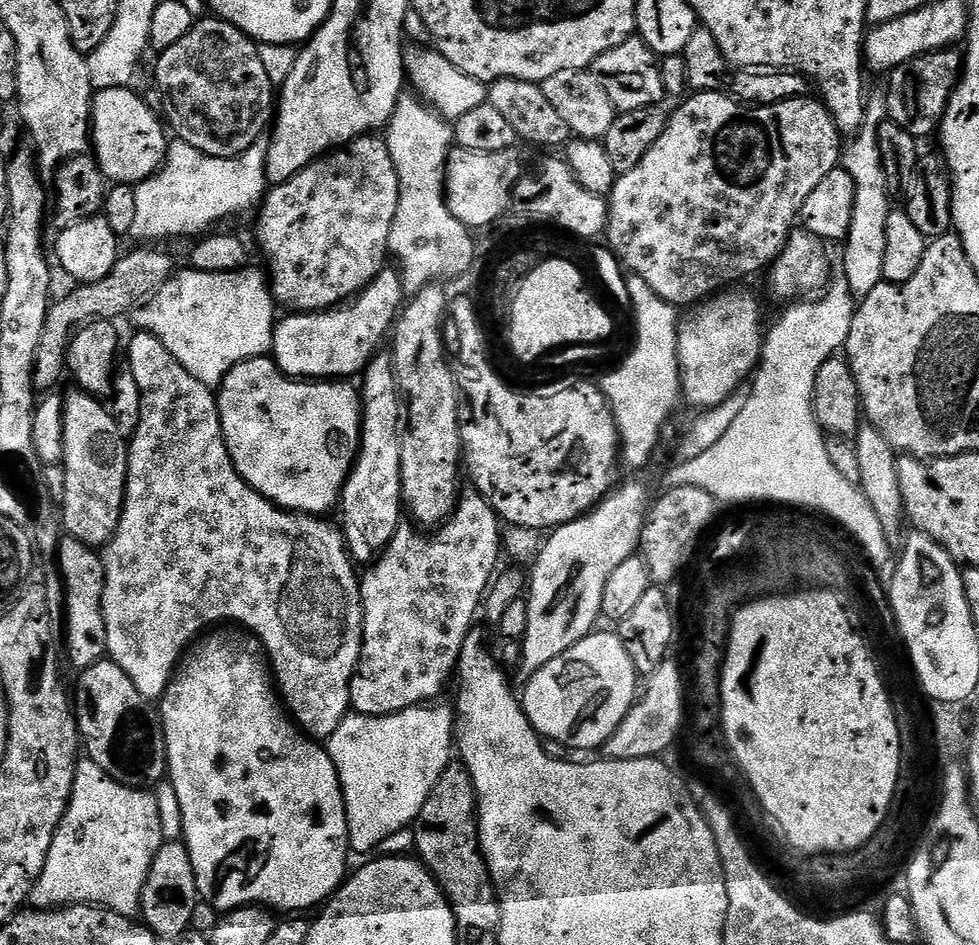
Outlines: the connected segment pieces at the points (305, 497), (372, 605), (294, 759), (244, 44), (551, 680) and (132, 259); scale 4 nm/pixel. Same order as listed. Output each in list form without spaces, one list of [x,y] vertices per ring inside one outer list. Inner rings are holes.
[[[259,356],[253,360],[242,362],[226,374],[226,378],[220,383],[216,404],[220,407],[220,421],[222,422],[222,434],[228,447],[230,458],[238,470],[238,474],[249,486],[258,494],[265,496],[269,502],[276,504],[286,512],[298,512],[317,518],[323,517],[324,512],[328,512],[337,507],[340,502],[340,492],[344,488],[344,483],[348,481],[348,476],[352,472],[352,467],[356,461],[356,455],[360,453],[360,421],[362,419],[362,405],[360,394],[355,387],[352,388],[348,382],[301,382],[290,380],[280,373],[280,367],[276,361],[268,356]]]
[[[475,490],[465,491],[457,500],[451,516],[431,534],[417,530],[411,523],[401,523],[394,538],[390,538],[390,546],[386,546],[375,564],[367,565],[365,572],[368,573],[360,576],[364,637],[360,661],[350,682],[350,708],[353,713],[389,716],[440,698],[435,696],[443,694],[448,679],[451,676],[453,679],[457,671],[464,639],[473,631],[475,624],[472,623],[478,620],[485,595],[501,567],[500,556],[502,521],[486,498]]]
[[[212,630],[201,635],[185,651],[171,684],[158,701],[158,715],[164,726],[164,737],[168,747],[168,776],[174,790],[178,790],[178,803],[182,805],[182,822],[184,823],[182,843],[187,846],[190,862],[194,866],[200,900],[213,904],[217,912],[227,914],[238,908],[263,906],[277,913],[278,911],[286,912],[282,914],[304,914],[307,913],[307,908],[314,907],[315,909],[335,896],[337,888],[344,883],[346,873],[349,871],[348,815],[344,805],[344,792],[340,789],[338,770],[330,758],[327,747],[321,746],[315,739],[305,735],[282,707],[282,701],[274,687],[274,677],[260,641],[244,630],[216,631],[220,630]]]
[[[202,18],[193,23],[190,32],[181,41],[174,42],[157,55],[156,88],[164,103],[163,119],[175,139],[190,142],[190,146],[202,154],[230,158],[250,150],[256,139],[269,131],[274,120],[274,86],[270,82],[270,74],[266,74],[259,45],[233,24],[219,18],[208,19]]]
[[[593,631],[591,636],[582,638],[570,650],[558,654],[546,666],[527,677],[528,685],[522,692],[522,707],[532,724],[533,730],[544,740],[553,740],[565,744],[568,748],[586,748],[589,750],[603,749],[604,744],[618,730],[622,718],[632,709],[638,699],[636,680],[638,673],[630,654],[626,654],[626,646],[619,635],[608,632]]]
[[[144,246],[141,252],[128,252],[117,259],[114,270],[98,282],[76,284],[73,292],[68,292],[60,301],[57,299],[46,314],[46,326],[42,326],[42,335],[38,341],[38,350],[34,357],[34,382],[37,393],[48,394],[60,379],[65,379],[68,367],[68,344],[72,333],[78,326],[98,320],[119,321],[119,316],[131,313],[153,296],[157,290],[174,274],[172,260],[164,252],[151,252]]]

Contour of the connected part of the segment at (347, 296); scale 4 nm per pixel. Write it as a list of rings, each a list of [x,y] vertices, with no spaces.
[[[376,134],[359,136],[350,141],[339,150],[333,150],[327,156],[308,164],[294,178],[286,182],[269,187],[262,203],[259,205],[260,221],[256,224],[256,240],[260,243],[262,251],[268,255],[267,275],[270,277],[270,291],[272,299],[281,309],[297,312],[323,312],[326,308],[335,308],[338,304],[352,299],[357,292],[372,281],[386,266],[384,259],[389,259],[388,243],[390,242],[390,230],[394,226],[394,214],[398,214],[398,198],[400,197],[400,183],[398,182],[398,170],[394,170],[394,158],[390,158],[387,139]]]

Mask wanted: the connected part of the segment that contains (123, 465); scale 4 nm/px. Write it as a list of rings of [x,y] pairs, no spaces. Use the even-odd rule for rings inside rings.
[[[72,390],[64,401],[64,458],[66,474],[64,532],[84,544],[107,545],[118,530],[124,509],[124,491],[128,485],[129,441],[118,434],[111,411],[97,397]]]

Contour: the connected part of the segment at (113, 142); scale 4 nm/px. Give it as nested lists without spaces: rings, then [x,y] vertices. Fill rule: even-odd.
[[[131,87],[102,88],[92,97],[90,148],[94,153],[96,165],[102,170],[104,179],[112,184],[135,186],[141,184],[146,178],[150,178],[163,165],[164,155],[167,154],[170,143],[169,133],[166,131],[161,117],[157,113],[156,117],[152,113],[151,106],[138,93],[132,91]]]

